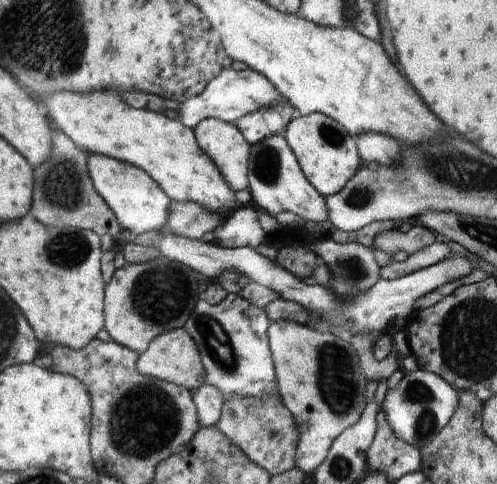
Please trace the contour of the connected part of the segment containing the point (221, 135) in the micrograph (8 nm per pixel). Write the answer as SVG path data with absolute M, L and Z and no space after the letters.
M215 118L201 120L193 128L200 150L214 162L234 192L249 189L250 147L234 124Z

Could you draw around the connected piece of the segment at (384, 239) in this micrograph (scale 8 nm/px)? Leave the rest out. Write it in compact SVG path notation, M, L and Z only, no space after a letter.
M423 225L413 226L408 232L398 229L382 230L374 238L374 249L379 249L390 256L396 252L406 252L408 255L436 243L435 233Z

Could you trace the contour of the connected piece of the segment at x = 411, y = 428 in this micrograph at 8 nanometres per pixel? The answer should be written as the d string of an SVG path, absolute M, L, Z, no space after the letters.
M419 368L416 371L404 371L399 384L386 392L381 409L386 412L386 420L390 428L396 432L396 436L406 444L421 449L436 440L440 430L454 416L458 404L457 390L441 376Z

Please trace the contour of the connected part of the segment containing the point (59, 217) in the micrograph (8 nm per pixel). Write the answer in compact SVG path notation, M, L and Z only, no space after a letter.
M56 128L55 131L53 154L34 170L36 186L29 215L45 225L78 227L91 230L98 236L108 235L116 239L120 234L119 220L90 180L89 161L86 158L89 152L79 149L61 129Z

